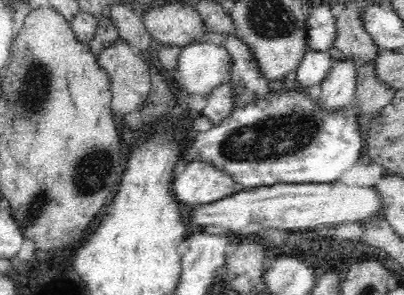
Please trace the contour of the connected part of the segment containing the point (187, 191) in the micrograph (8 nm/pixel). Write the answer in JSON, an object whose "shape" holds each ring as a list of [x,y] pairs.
{"shape":[[[194,160],[182,166],[172,189],[179,203],[191,206],[210,204],[243,190],[222,168]]]}

